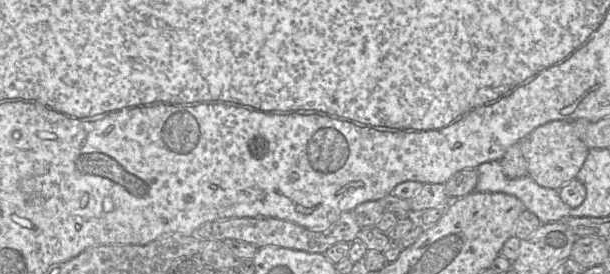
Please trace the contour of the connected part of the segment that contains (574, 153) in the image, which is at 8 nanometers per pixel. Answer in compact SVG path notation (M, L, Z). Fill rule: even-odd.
M562 120L537 127L519 144L528 164L527 175L540 186L556 190L576 178L590 150L577 136L573 124Z

